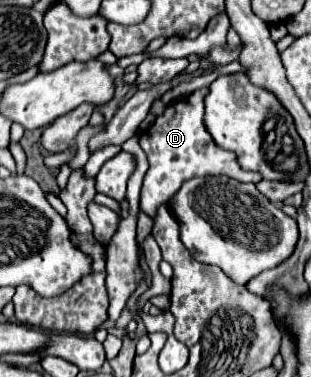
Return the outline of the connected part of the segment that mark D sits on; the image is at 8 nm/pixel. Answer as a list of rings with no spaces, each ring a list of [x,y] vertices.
[[[200,88],[192,92],[186,98],[180,98],[172,104],[174,114],[170,116],[158,116],[154,124],[142,132],[140,136],[140,146],[148,156],[150,168],[144,176],[142,192],[140,192],[140,208],[148,214],[154,216],[156,206],[162,202],[168,202],[170,196],[190,178],[196,176],[218,176],[226,174],[238,182],[258,182],[262,176],[258,172],[246,172],[238,166],[236,156],[232,152],[226,152],[218,148],[210,136],[210,132],[204,126],[204,98],[210,88]]]

